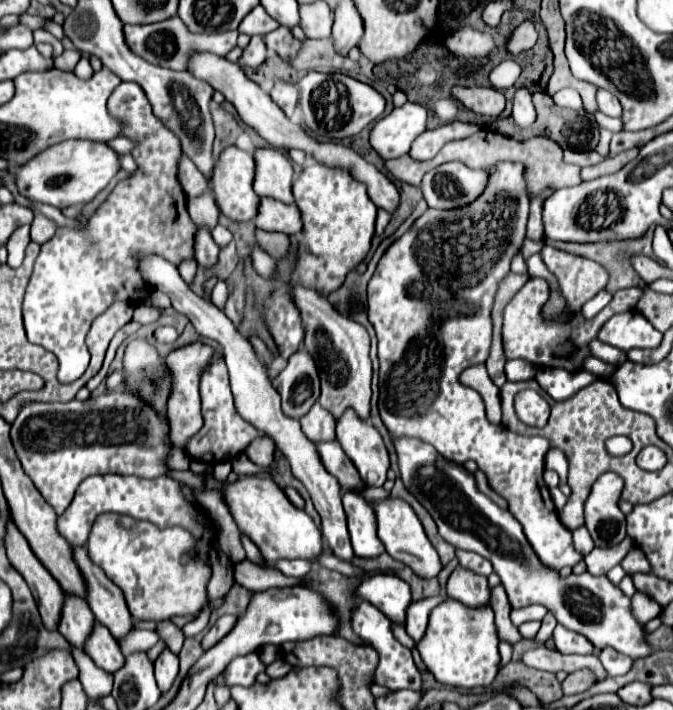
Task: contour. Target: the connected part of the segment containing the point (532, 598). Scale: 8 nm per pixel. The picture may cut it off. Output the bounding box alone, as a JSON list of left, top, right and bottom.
[394,438,652,658]

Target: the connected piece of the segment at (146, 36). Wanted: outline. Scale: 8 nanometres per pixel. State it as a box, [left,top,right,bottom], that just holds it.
[124,16,238,70]

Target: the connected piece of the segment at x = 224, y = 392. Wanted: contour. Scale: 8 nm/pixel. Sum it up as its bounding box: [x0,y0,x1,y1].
[184,360,264,464]

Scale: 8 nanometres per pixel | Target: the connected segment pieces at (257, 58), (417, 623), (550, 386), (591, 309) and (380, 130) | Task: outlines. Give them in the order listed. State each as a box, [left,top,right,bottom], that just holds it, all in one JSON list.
[[238,36,266,68],[406,596,446,642],[536,368,594,400],[582,292,612,320],[370,102,426,158]]

